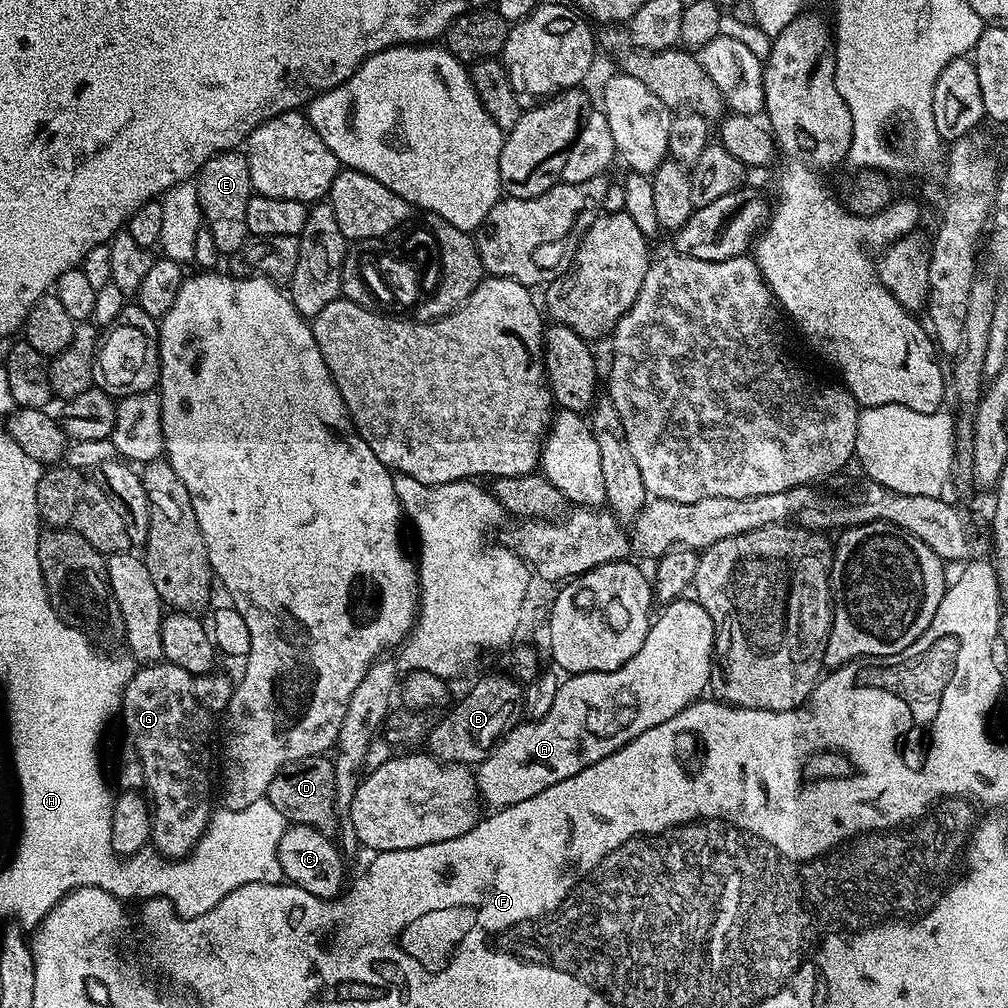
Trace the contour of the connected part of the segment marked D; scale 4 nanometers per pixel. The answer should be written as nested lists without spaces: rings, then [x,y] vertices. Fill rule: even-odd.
[[[327,755],[307,756],[295,760],[274,774],[268,783],[266,799],[282,814],[289,825],[301,824],[317,828],[325,834],[337,831],[337,816],[335,814],[335,766]]]

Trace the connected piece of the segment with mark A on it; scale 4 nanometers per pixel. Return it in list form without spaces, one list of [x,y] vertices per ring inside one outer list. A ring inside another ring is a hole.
[[[681,598],[678,600],[672,601],[671,604],[663,605],[659,609],[661,612],[657,614],[655,613],[654,619],[649,623],[648,626],[648,633],[646,634],[646,642],[642,642],[642,650],[638,650],[638,654],[634,654],[634,658],[630,658],[630,662],[626,662],[621,668],[618,670],[614,670],[613,672],[578,672],[572,675],[569,675],[568,677],[565,677],[566,679],[564,682],[563,680],[557,685],[557,689],[554,696],[554,703],[552,706],[550,706],[550,710],[546,712],[546,714],[543,716],[540,720],[535,721],[523,721],[520,723],[517,723],[516,726],[514,726],[512,729],[509,729],[505,736],[491,749],[491,752],[482,760],[482,762],[479,763],[479,766],[476,770],[476,777],[477,777],[477,791],[479,792],[479,795],[483,798],[483,801],[488,805],[488,803],[492,804],[491,807],[494,808],[501,808],[501,807],[508,807],[510,805],[517,804],[518,802],[525,801],[526,798],[532,798],[536,794],[540,793],[542,790],[548,789],[550,786],[556,785],[558,782],[564,781],[566,778],[573,777],[574,774],[578,774],[582,770],[586,770],[586,766],[594,766],[594,762],[602,762],[602,758],[606,758],[610,754],[614,754],[617,752],[618,749],[620,749],[622,746],[626,746],[629,744],[634,738],[638,738],[641,736],[643,732],[646,730],[650,730],[654,726],[662,726],[662,722],[666,722],[670,718],[674,718],[677,714],[679,714],[682,709],[684,709],[685,706],[688,704],[691,704],[694,700],[699,700],[701,697],[705,695],[704,687],[709,687],[710,681],[713,679],[714,676],[714,649],[716,647],[716,624],[712,619],[710,618],[710,614],[707,610],[705,610],[704,607],[701,606],[701,604],[697,604],[695,599],[692,598]]]

